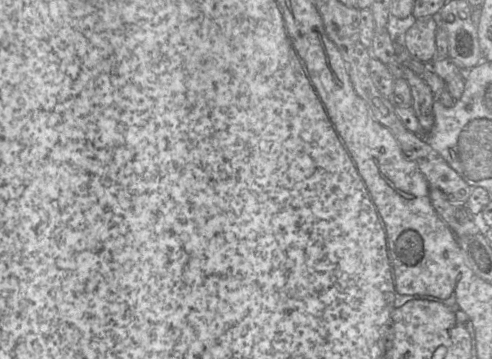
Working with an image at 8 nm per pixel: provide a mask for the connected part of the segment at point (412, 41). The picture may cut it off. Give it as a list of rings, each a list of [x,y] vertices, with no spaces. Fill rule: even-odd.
[[[432,17],[417,19],[405,33],[404,43],[409,54],[416,60],[433,62],[437,24]]]

